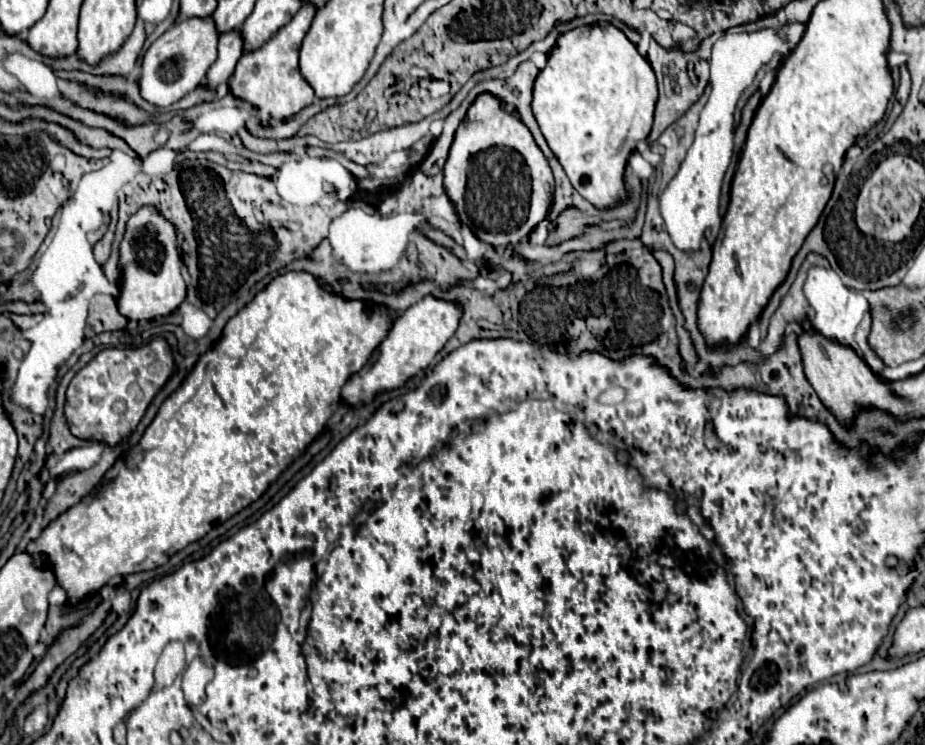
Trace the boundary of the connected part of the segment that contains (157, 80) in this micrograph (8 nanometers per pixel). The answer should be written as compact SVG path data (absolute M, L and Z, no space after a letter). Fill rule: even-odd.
M212 16L206 18L178 18L176 24L164 32L144 54L144 70L140 78L140 94L154 106L170 106L184 94L194 90L218 56L220 32Z

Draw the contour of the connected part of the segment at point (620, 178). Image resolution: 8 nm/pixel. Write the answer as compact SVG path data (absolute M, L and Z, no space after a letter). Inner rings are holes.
M606 22L576 26L572 30L560 32L556 46L548 56L546 68L540 70L540 74L536 76L532 112L550 150L560 160L574 188L594 206L616 206L626 196L626 158L636 148L636 142L648 136L652 128L656 98L656 76L650 60L638 52L636 44L632 44L620 28Z

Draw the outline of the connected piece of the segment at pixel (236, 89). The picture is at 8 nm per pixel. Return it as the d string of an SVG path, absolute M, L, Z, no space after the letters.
M304 4L296 16L282 26L266 44L262 44L256 50L246 50L244 56L238 60L238 66L234 70L234 80L230 80L230 90L234 96L258 106L262 114L268 118L268 122L280 122L286 116L296 114L304 106L308 106L314 100L312 86L302 78L298 68L298 54L300 44L316 16L318 8L314 4Z

